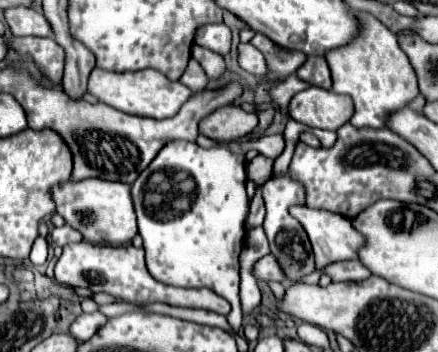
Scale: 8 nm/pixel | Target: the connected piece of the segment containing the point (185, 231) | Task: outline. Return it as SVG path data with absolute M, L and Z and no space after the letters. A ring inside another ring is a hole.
M170 140L150 166L140 172L130 192L150 274L164 284L202 286L224 296L232 304L226 320L238 332L242 322L238 256L244 246L244 220L248 214L244 156L230 152L226 146L206 150L196 142ZM152 192L162 194L160 208L144 208L144 194Z

